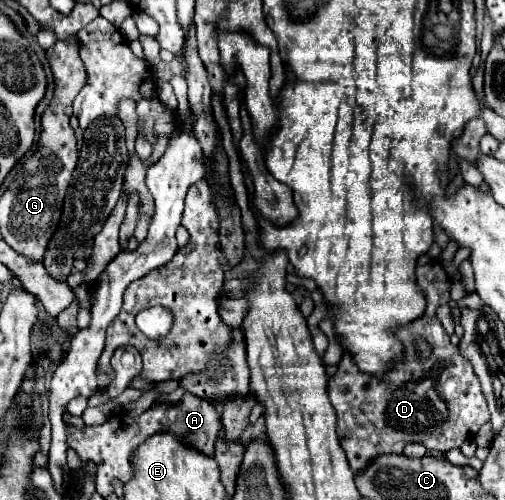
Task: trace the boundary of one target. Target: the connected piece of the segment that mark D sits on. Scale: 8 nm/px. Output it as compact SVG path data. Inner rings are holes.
M424 262L416 268L416 282L426 296L426 312L412 320L410 324L396 328L394 334L402 342L404 358L394 360L382 376L366 374L358 368L354 358L344 350L338 364L336 376L328 382L328 396L338 416L338 438L348 456L352 472L360 472L368 462L378 454L400 454L406 444L420 442L428 450L446 452L450 448L460 448L464 440L472 438L482 424L488 422L488 406L480 390L480 382L472 372L472 366L466 358L458 356L458 348L450 342L442 322L436 316L436 304L450 302L452 280L438 262ZM420 336L428 340L434 348L428 360L416 360L414 356L414 338ZM454 374L460 374L454 378ZM366 398L374 400L374 410L367 411Z

